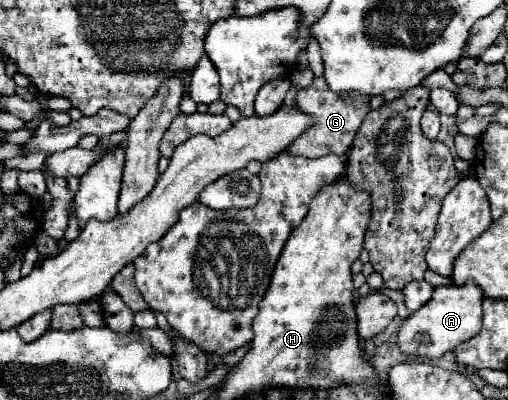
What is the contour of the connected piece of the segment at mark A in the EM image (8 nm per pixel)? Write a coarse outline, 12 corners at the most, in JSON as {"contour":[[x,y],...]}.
{"contour":[[435,288],[403,322],[397,346],[439,358],[479,334],[481,288]]}

